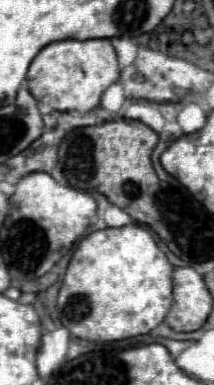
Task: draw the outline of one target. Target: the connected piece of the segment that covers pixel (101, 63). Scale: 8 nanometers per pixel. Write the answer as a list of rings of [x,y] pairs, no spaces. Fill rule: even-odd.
[[[110,39],[56,41],[46,45],[28,69],[30,93],[58,111],[88,113],[100,105],[102,93],[118,79],[120,67]]]

